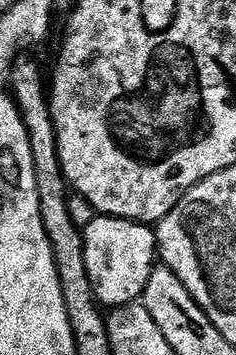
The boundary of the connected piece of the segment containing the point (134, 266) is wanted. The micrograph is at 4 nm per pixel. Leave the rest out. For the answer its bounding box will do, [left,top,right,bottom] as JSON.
[83,217,157,309]

